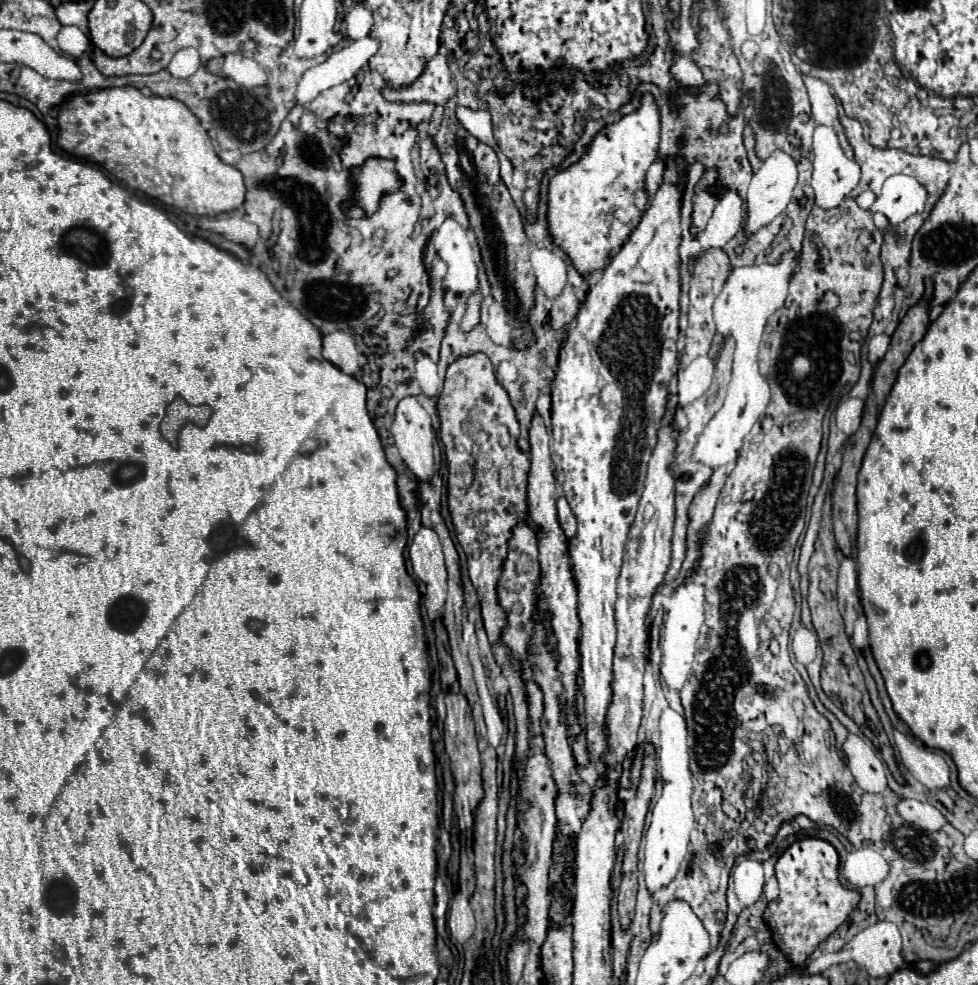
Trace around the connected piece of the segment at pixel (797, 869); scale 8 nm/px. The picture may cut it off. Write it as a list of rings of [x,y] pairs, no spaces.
[[[805,838],[785,850],[775,866],[779,896],[769,902],[765,922],[773,930],[773,940],[791,958],[807,958],[819,942],[833,934],[861,900],[859,892],[847,890],[839,882],[837,850],[819,838]]]

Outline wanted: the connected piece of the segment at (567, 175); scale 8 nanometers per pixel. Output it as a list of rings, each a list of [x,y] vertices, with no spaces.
[[[645,94],[639,110],[623,116],[615,124],[607,124],[577,164],[551,178],[547,202],[549,232],[581,274],[605,266],[609,250],[621,246],[627,234],[639,224],[649,202],[645,174],[657,158],[657,146],[659,110],[653,96]]]

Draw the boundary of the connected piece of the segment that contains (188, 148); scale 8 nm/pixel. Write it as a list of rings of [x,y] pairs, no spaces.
[[[133,86],[103,88],[87,94],[77,94],[69,96],[69,100],[59,106],[57,126],[57,146],[61,150],[85,158],[87,162],[99,164],[129,188],[141,190],[147,196],[193,216],[215,216],[219,212],[229,212],[239,208],[245,200],[245,184],[241,172],[219,160],[207,130],[199,124],[197,116],[193,116],[193,112],[175,98],[161,98],[153,94],[145,96]]]

